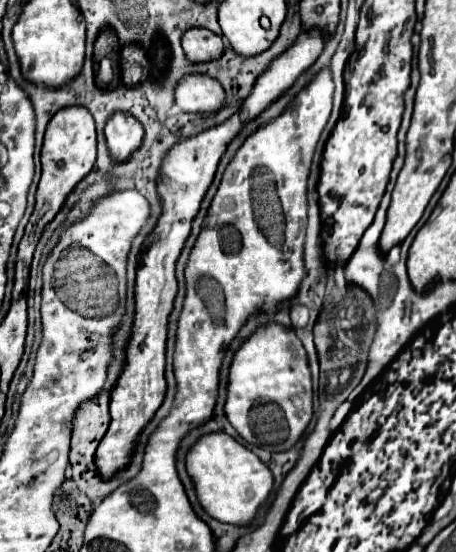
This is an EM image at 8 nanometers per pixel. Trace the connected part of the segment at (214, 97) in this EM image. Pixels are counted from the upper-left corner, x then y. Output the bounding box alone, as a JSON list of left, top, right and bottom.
[175,73,225,113]

